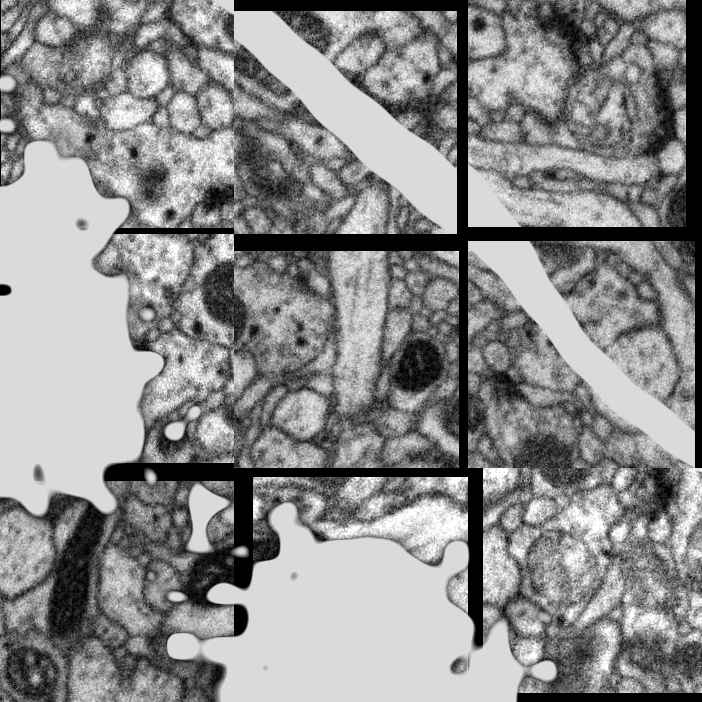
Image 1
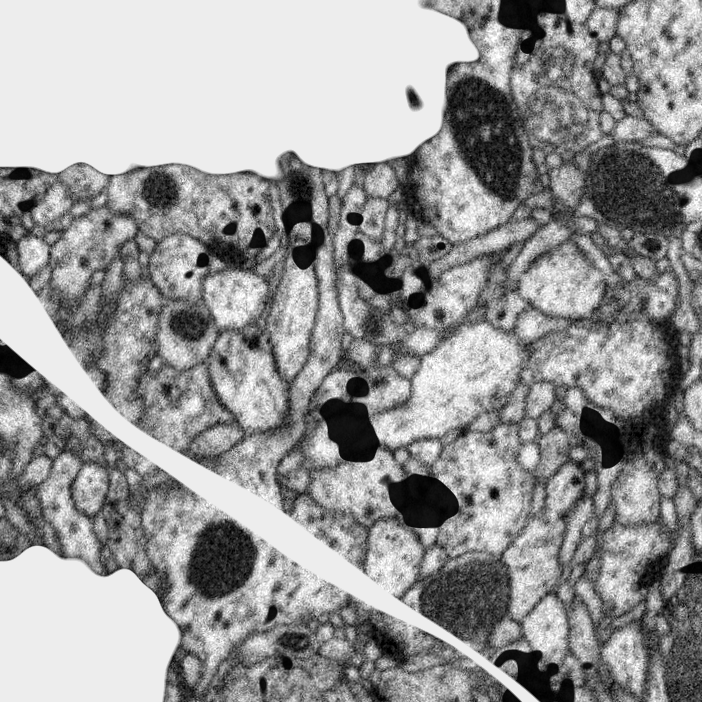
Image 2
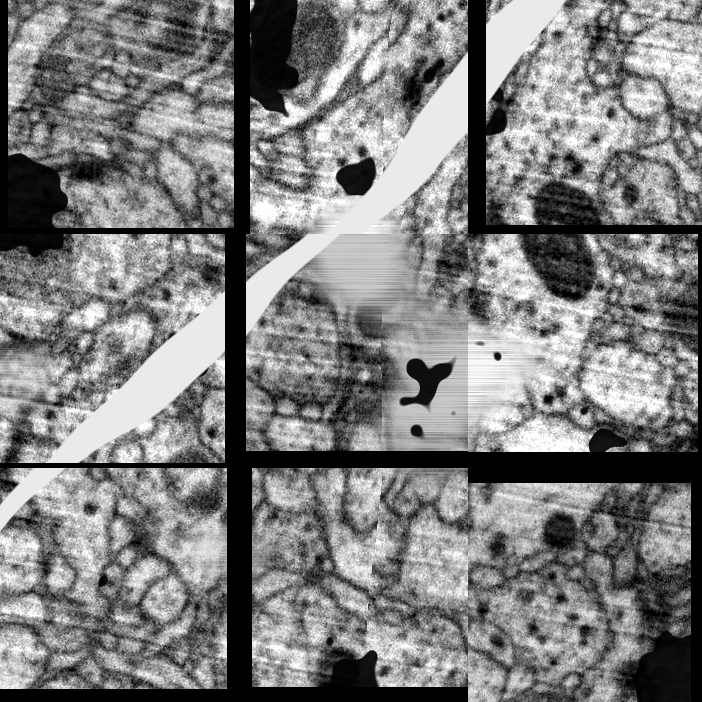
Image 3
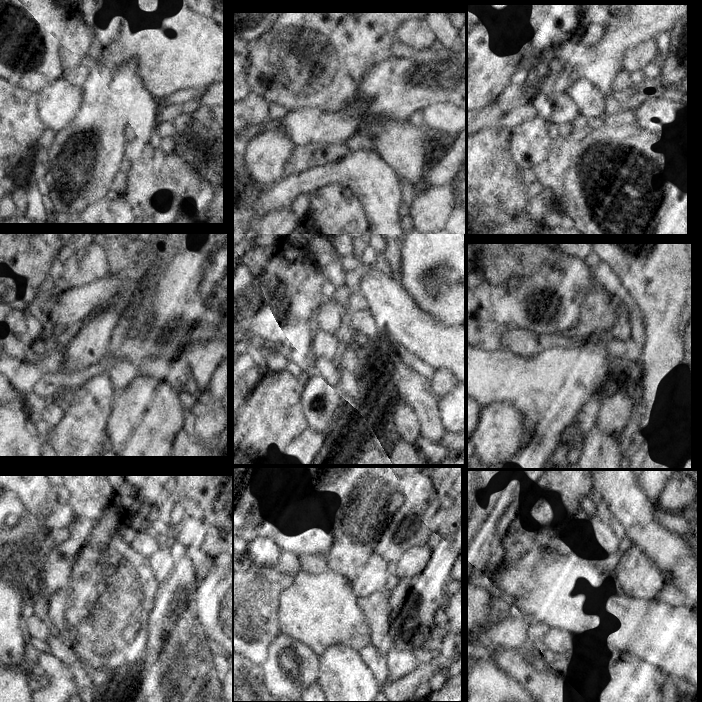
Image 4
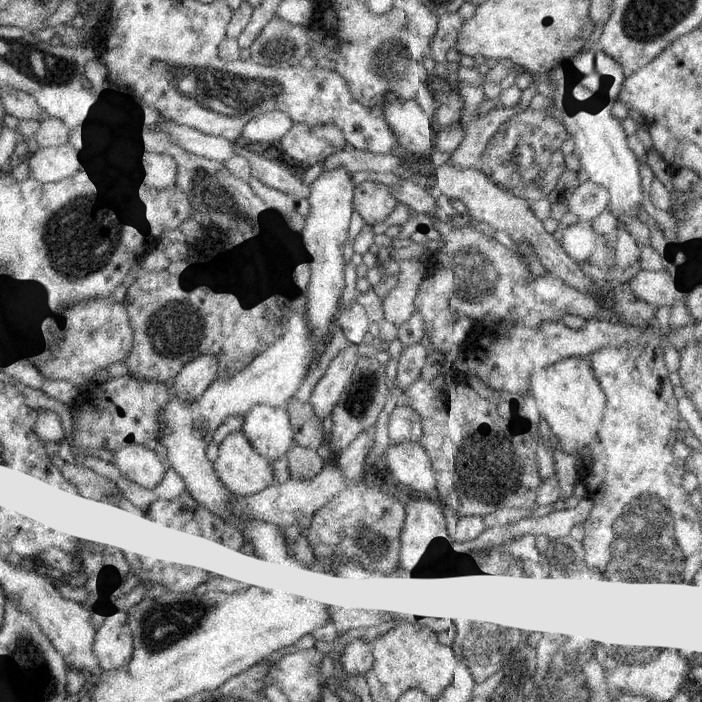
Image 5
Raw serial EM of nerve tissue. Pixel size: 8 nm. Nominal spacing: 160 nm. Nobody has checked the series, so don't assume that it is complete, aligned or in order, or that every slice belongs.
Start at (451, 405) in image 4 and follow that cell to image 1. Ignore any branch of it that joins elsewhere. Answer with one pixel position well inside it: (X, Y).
(301, 413)

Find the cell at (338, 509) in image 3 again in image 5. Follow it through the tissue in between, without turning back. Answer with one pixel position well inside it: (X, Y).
(238, 465)

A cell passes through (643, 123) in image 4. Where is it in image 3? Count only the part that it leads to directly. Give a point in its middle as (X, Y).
(172, 112)

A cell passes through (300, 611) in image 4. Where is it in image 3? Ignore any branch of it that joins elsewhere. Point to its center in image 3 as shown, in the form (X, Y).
(440, 565)

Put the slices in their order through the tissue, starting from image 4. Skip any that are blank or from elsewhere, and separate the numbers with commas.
4, 5, 1, 2, 3

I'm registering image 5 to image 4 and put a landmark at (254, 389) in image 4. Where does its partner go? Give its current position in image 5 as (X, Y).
(464, 378)

